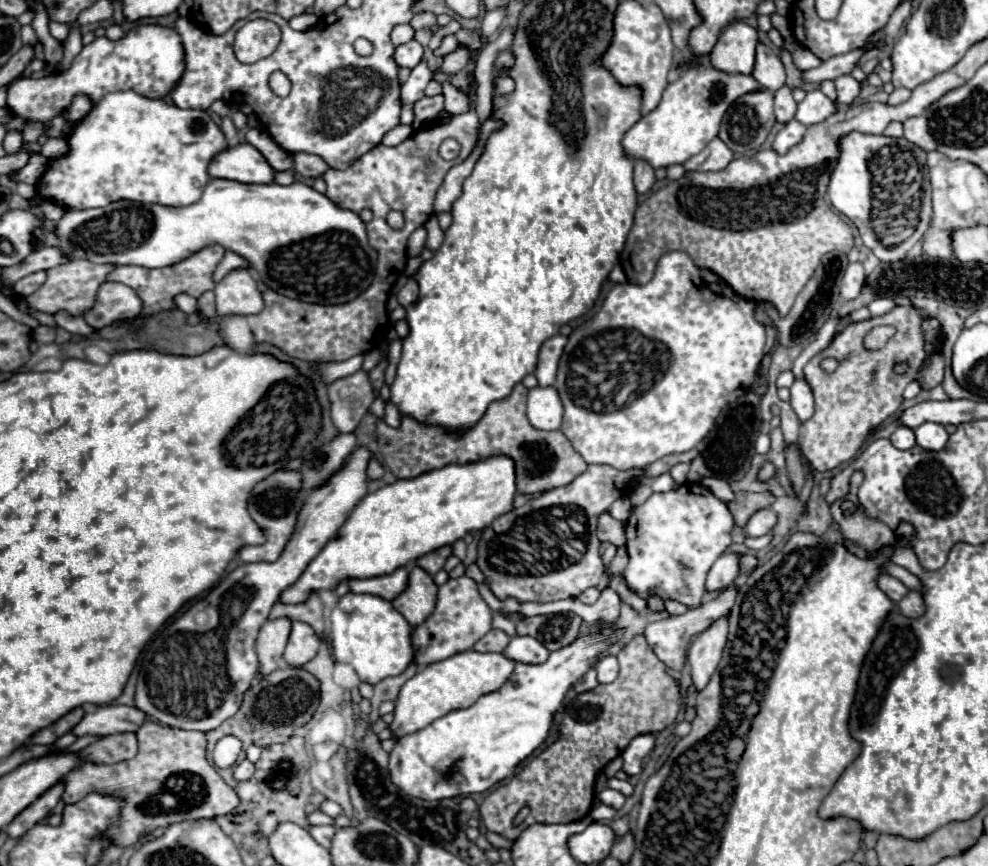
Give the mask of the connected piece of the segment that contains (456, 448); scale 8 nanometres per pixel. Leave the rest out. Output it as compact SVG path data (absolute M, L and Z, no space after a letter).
M516 384L512 394L500 402L492 402L480 422L460 434L444 430L442 426L428 426L416 422L414 418L404 418L402 426L390 428L384 420L378 422L378 460L396 476L396 478L416 478L424 472L444 468L446 464L468 464L478 462L490 456L508 456L516 466L516 490L518 494L536 494L548 492L558 486L566 486L578 474L586 470L584 458L572 448L568 438L562 432L542 432L530 426L526 418L526 394L524 384Z

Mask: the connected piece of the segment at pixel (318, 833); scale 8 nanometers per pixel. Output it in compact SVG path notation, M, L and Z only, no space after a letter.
M310 826L310 834L318 844L322 844L324 848L330 848L330 840L336 834L336 828L334 826Z

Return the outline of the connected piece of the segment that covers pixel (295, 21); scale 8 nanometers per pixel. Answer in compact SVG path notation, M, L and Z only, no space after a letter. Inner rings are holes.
M306 12L306 14L294 16L294 18L290 20L290 26L292 26L294 30L308 30L308 28L312 28L316 22L318 22L318 16Z

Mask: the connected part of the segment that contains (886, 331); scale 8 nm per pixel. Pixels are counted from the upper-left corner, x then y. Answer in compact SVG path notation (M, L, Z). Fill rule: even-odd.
M876 326L876 328L872 328L872 330L866 334L864 346L866 346L868 350L882 348L892 334L894 334L894 328L890 328L890 326Z

